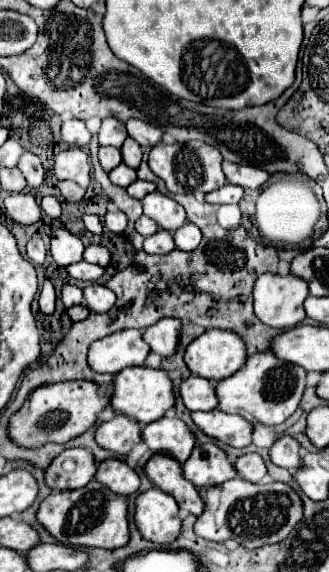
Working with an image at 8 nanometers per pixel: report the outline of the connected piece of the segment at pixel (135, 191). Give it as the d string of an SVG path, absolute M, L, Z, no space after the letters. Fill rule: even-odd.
M137 179L135 183L131 183L127 187L127 193L133 197L133 199L143 199L147 193L153 193L157 189L157 185L153 181L141 181Z

